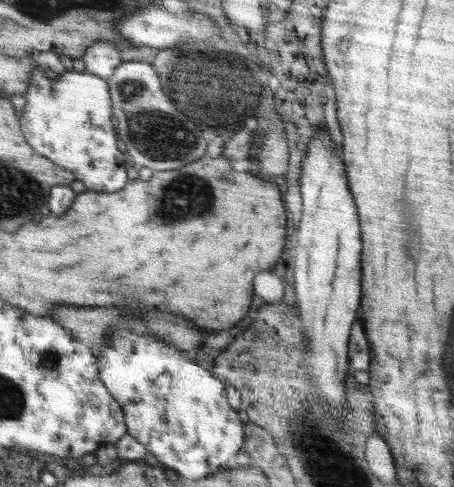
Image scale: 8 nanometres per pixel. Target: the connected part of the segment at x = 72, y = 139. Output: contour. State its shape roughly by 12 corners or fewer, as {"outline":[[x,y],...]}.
{"outline":[[108,80],[29,83],[22,130],[88,191],[128,183]]}

